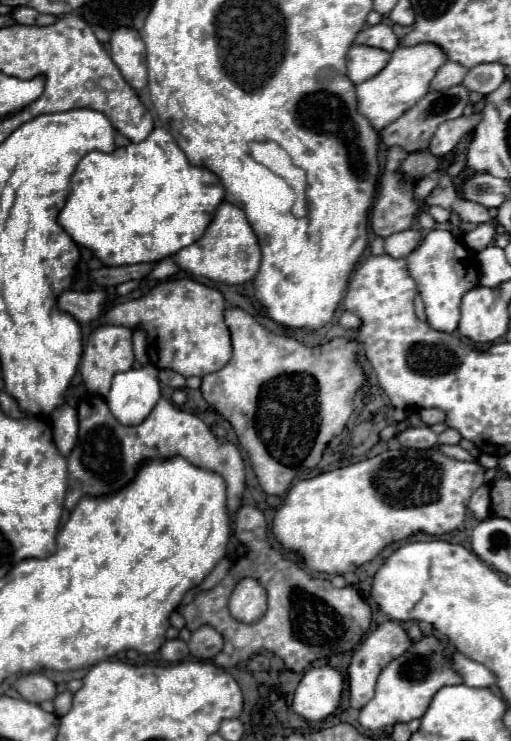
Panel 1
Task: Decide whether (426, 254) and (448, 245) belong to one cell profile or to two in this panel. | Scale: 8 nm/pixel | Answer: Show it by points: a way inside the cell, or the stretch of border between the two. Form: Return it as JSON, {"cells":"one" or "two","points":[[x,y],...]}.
{"cells":"one","points":[[436,242]]}

